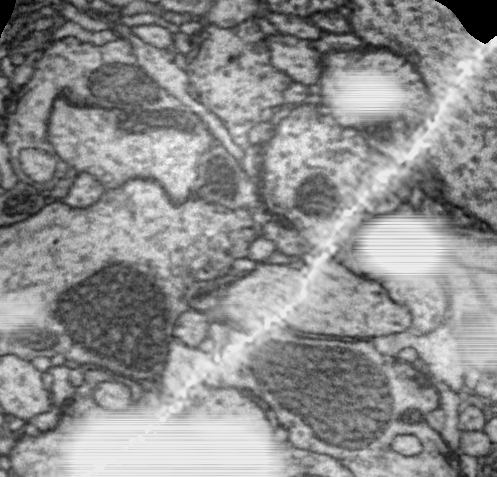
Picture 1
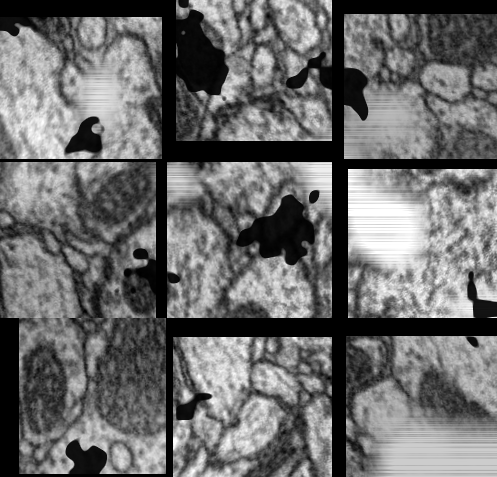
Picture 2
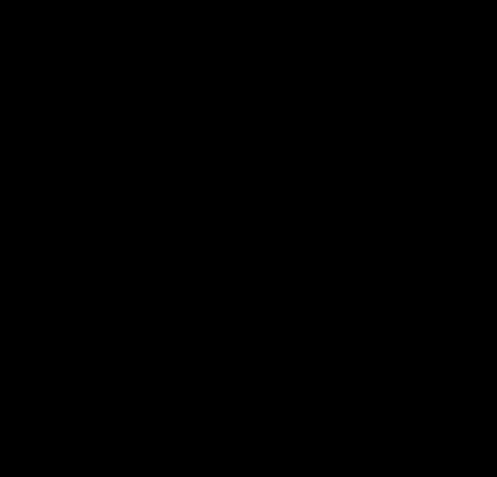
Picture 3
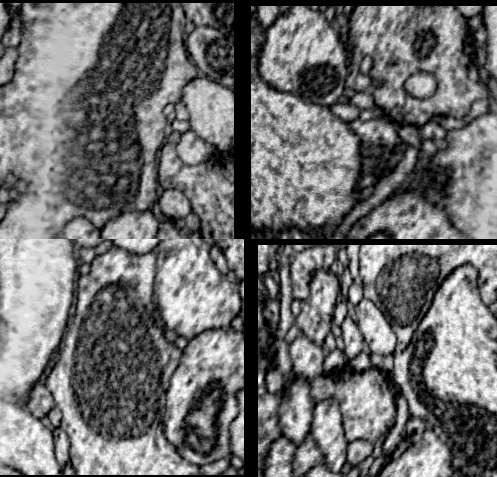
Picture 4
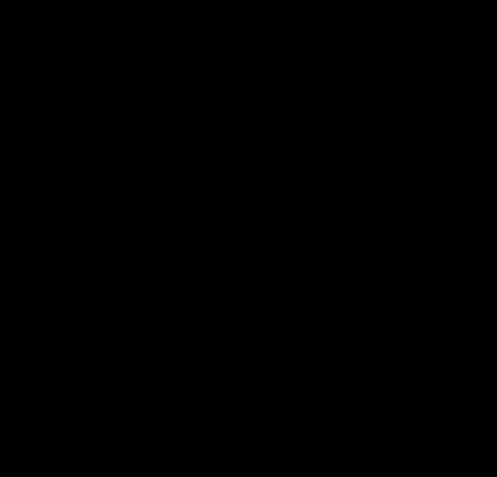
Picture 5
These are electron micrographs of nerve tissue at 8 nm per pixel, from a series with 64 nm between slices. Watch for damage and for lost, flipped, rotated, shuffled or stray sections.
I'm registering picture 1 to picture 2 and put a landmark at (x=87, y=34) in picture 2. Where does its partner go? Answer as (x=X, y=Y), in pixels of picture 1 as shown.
(x=41, y=172)

